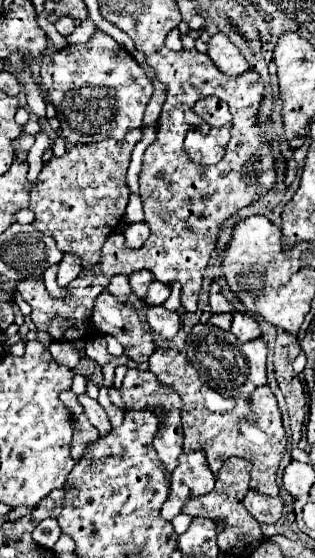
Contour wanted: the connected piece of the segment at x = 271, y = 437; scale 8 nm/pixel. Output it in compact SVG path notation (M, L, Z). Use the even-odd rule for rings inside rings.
M158 347L150 359L150 371L162 377L182 399L182 427L184 427L184 451L204 449L208 455L208 465L212 473L220 469L224 459L230 455L242 457L252 463L250 473L250 489L264 495L278 495L276 485L276 469L280 465L282 455L286 453L286 433L282 425L282 413L278 409L278 401L268 385L256 389L252 395L224 397L216 391L208 389L200 377L196 377L196 369L190 367L184 355Z

